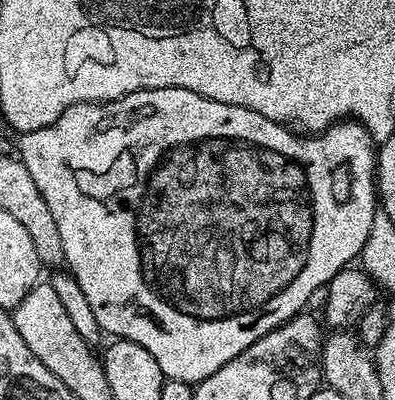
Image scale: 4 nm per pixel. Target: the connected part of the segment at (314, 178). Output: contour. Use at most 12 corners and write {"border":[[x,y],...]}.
{"border":[[367,128],[21,133],[100,329],[214,376],[363,255]]}

